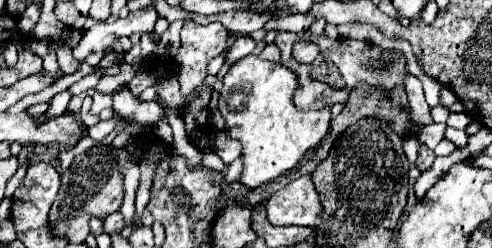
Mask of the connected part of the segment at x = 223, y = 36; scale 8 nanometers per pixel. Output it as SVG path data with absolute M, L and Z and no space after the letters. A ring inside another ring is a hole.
M188 20L184 22L180 36L182 46L168 72L178 76L180 92L182 96L188 96L196 86L202 86L208 62L226 50L228 30L220 22L200 26Z

